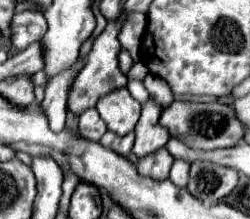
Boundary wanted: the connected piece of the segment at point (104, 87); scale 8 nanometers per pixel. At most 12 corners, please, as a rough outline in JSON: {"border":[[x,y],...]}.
{"border":[[124,17],[94,39],[68,111],[80,115],[126,87],[118,67]]}

